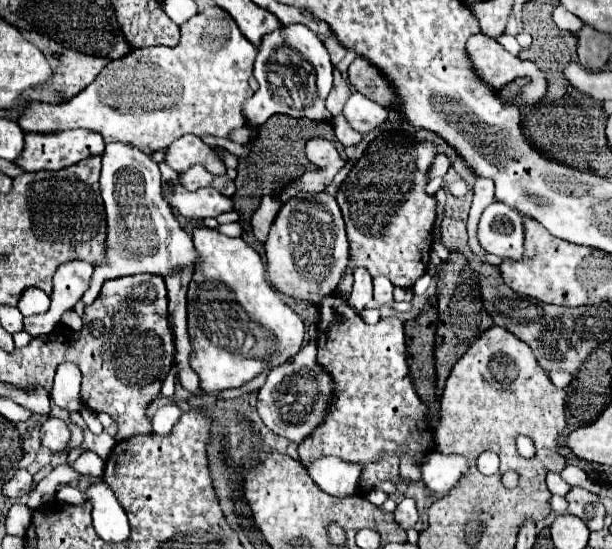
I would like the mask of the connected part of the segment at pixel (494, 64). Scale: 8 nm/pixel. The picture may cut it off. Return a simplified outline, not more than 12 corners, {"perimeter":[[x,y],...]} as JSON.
{"perimeter":[[473,34],[465,50],[475,74],[495,92],[539,72],[497,40]]}

